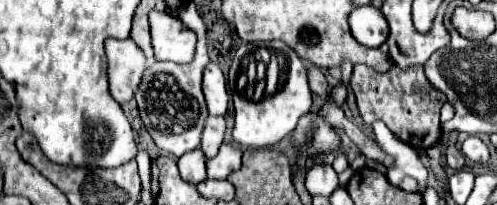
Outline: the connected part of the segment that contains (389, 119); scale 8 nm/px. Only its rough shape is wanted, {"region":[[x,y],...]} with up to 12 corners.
{"region":[[353,66],[365,122],[383,120],[424,150],[440,140],[447,100],[423,66]]}

